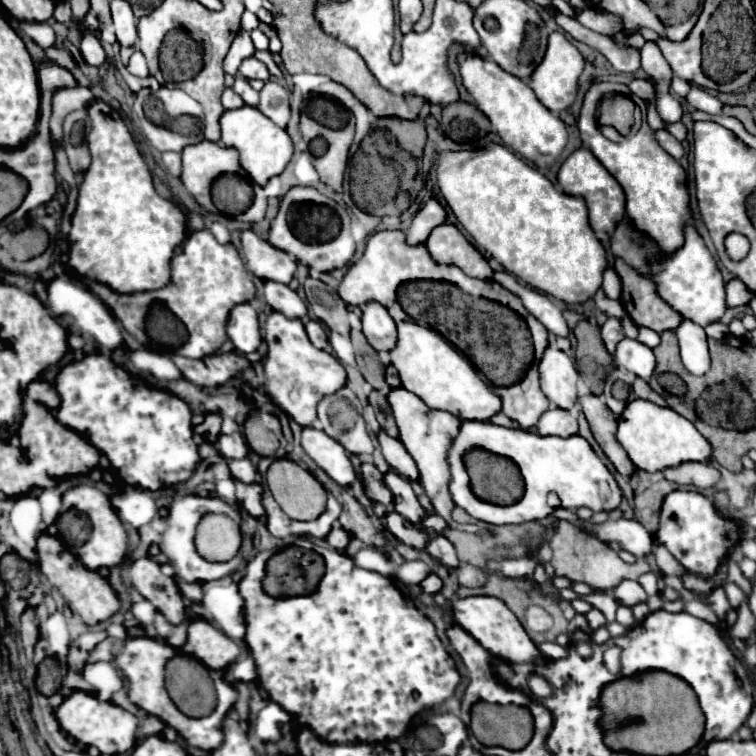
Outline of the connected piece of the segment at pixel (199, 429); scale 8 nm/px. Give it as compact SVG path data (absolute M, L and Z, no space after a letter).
M210 413L210 415L206 415L204 423L200 423L200 425L194 427L194 431L196 431L204 441L208 441L208 443L216 443L218 437L220 437L220 423L222 423L220 415Z

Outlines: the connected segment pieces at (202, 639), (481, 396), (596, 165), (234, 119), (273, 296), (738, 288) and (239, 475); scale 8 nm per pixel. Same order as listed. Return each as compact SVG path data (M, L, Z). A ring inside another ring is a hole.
M204 619L190 623L188 645L192 645L192 655L214 671L226 669L240 655L240 647Z
M400 321L398 343L390 351L390 363L398 369L402 387L418 395L432 409L448 411L462 421L488 421L502 411L502 399L494 393L494 387L480 377L472 361L430 327Z
M580 147L576 149L560 167L558 171L558 183L564 189L564 193L568 195L576 195L582 197L588 205L588 219L590 219L590 227L600 233L610 233L612 229L616 229L616 225L620 223L620 217L624 217L626 209L624 209L624 191L620 189L618 181L604 169L604 165L600 165L600 161L596 161L596 157Z
M244 105L234 111L224 111L220 125L222 125L222 139L220 139L222 145L238 149L240 165L254 183L264 187L270 177L276 177L286 169L292 157L292 141L284 129L280 129L276 123L264 117L256 107Z
M276 281L264 283L264 297L274 311L284 313L288 319L300 319L308 311L304 301L296 295L296 291L292 291L288 285L282 285Z
M732 279L726 283L726 305L728 307L748 305L750 299L752 299L752 291L740 279Z
M244 457L240 461L230 461L228 467L230 467L232 477L242 483L260 483L262 481L260 473L256 471L256 467L252 465L252 461L248 457Z

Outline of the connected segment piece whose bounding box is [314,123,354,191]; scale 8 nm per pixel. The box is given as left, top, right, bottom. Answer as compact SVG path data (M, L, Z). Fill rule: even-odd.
M346 125L344 129L328 129L322 127L322 137L328 143L328 149L322 157L314 159L314 167L320 179L336 191L342 191L342 179L348 163L348 151L354 139L354 125Z

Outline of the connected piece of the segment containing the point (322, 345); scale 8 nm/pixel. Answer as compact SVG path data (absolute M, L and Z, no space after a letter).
M310 319L310 321L306 323L306 333L308 333L308 337L310 337L310 341L312 341L314 347L318 347L318 349L328 349L326 331L324 331L324 327L322 327L318 321Z

